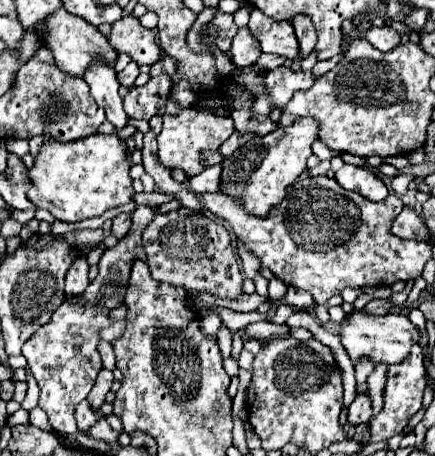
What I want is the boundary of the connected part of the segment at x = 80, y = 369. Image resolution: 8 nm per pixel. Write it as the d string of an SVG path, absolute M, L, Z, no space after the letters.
M137 206L131 212L131 228L125 238L119 240L117 246L107 248L99 260L99 274L93 282L89 282L87 290L79 296L69 296L65 302L53 312L51 320L29 338L23 346L23 356L27 358L27 366L31 368L39 388L41 398L39 406L47 412L49 424L59 434L73 434L77 432L75 420L75 406L87 398L89 390L95 384L97 374L103 368L99 356L99 332L113 324L109 316L111 310L123 304L125 292L129 286L129 274L135 260L145 260L145 248L141 242L141 234L147 224L155 218L159 206Z

